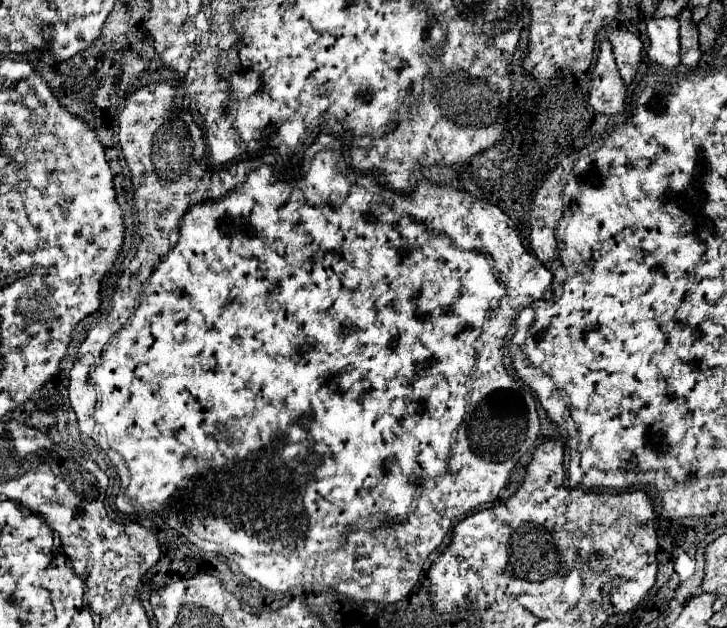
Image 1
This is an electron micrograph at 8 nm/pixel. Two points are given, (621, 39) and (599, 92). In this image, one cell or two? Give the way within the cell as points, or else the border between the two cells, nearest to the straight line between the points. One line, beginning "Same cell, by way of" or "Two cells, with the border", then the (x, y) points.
Two cells, with the border (608, 38), (613, 49), (613, 54), (615, 57), (616, 65), (618, 66), (618, 71), (620, 72), (620, 75), (622, 76), (624, 83), (627, 84)

